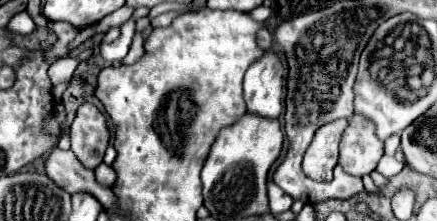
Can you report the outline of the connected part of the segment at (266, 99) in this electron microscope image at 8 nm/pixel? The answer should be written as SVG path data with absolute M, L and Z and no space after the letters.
M267 49L253 65L249 65L243 81L243 93L247 111L257 113L261 117L277 119L283 111L283 63L281 57Z

